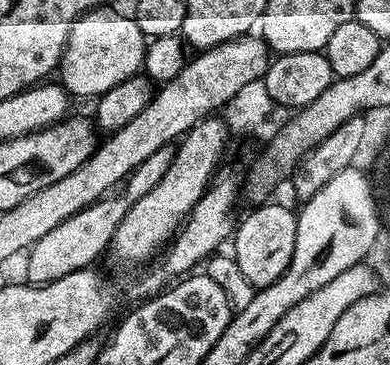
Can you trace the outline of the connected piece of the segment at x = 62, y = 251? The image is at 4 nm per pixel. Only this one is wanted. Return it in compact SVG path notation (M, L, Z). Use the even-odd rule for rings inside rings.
M174 145L160 147L156 155L148 155L148 159L144 159L144 163L136 167L136 171L126 176L121 188L102 197L76 215L64 219L64 223L52 227L52 231L48 231L44 239L31 245L25 254L25 257L27 256L25 280L32 285L47 285L56 279L64 279L64 275L72 275L72 271L91 268L95 264L94 260L102 252L105 254L109 250L112 235L116 235L116 227L120 227L120 219L128 215L132 203L136 203L136 199L144 199L144 195L148 195L148 191L152 191L152 187L160 183L168 167L172 167L174 150Z

